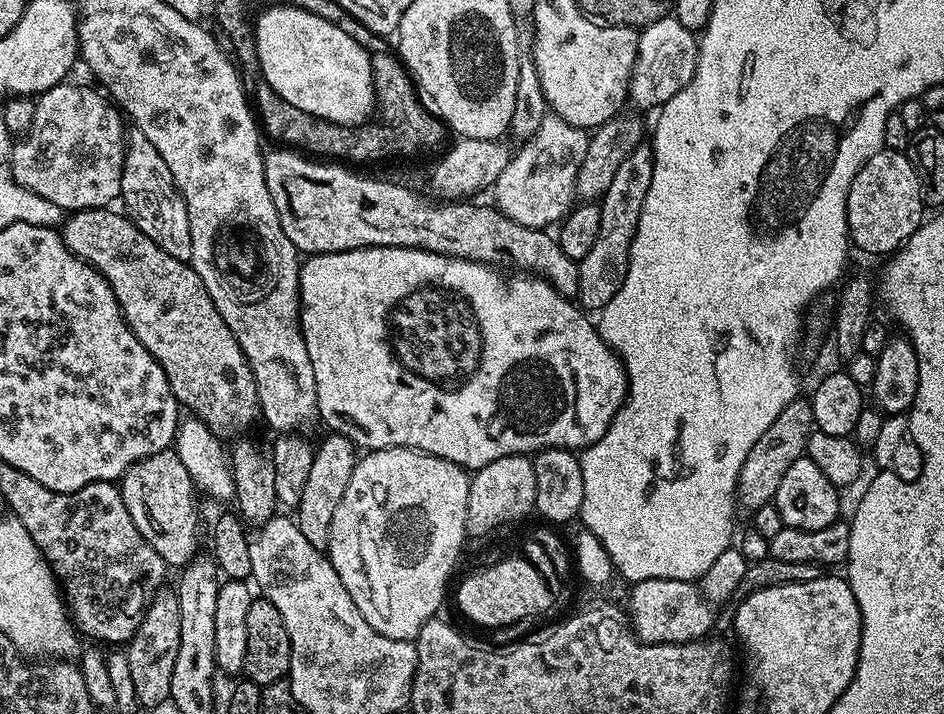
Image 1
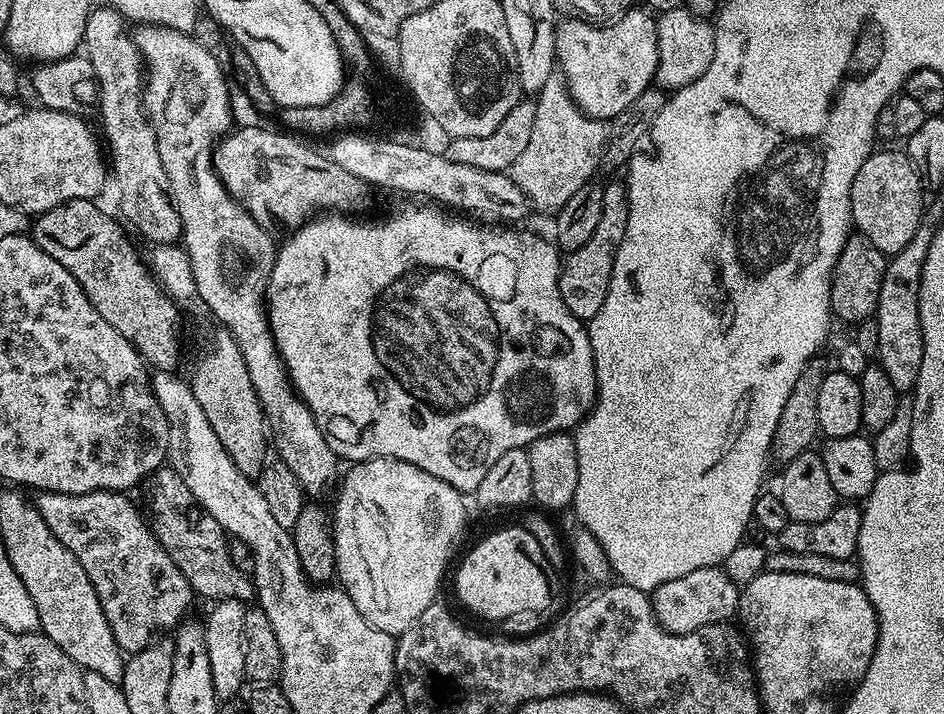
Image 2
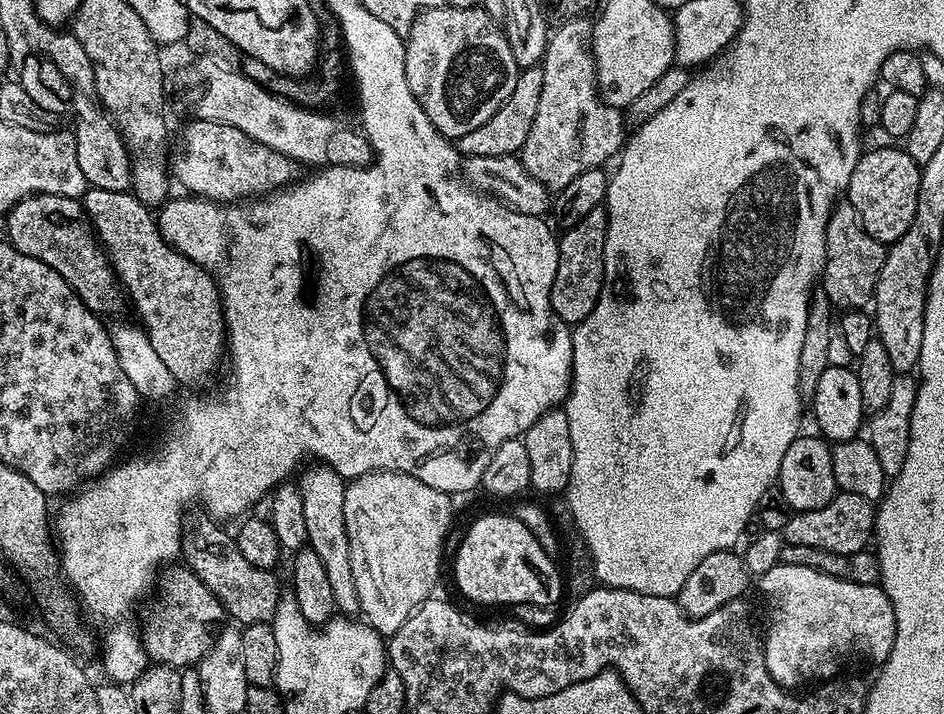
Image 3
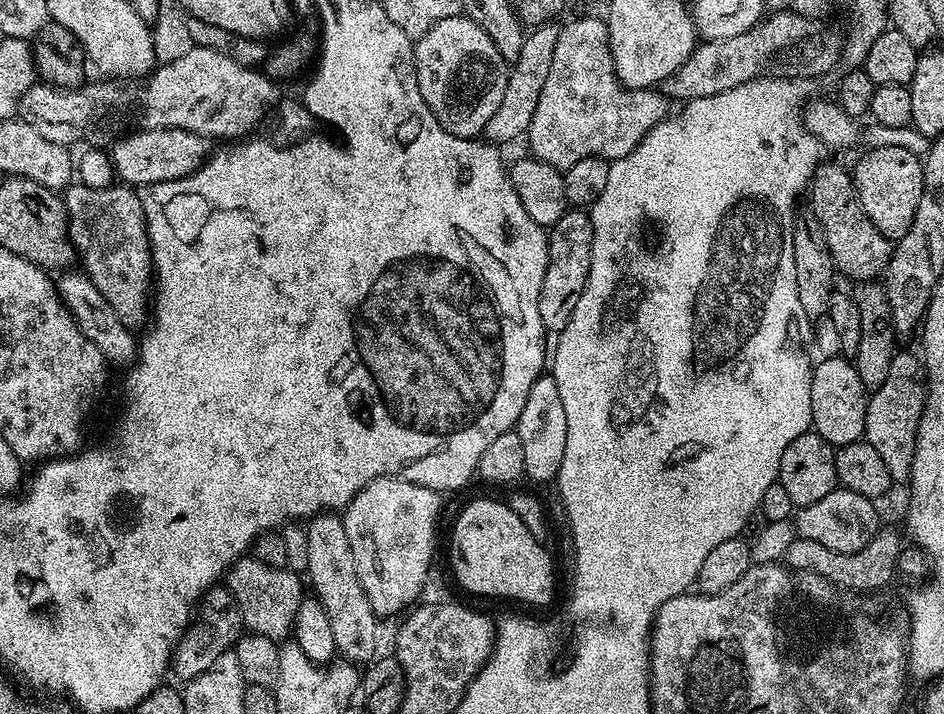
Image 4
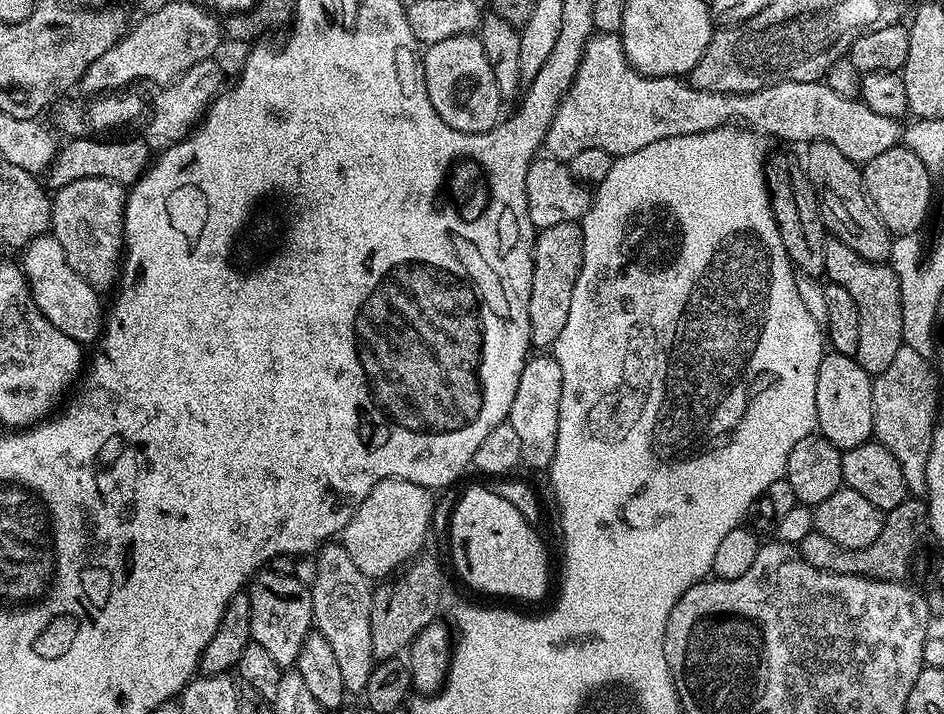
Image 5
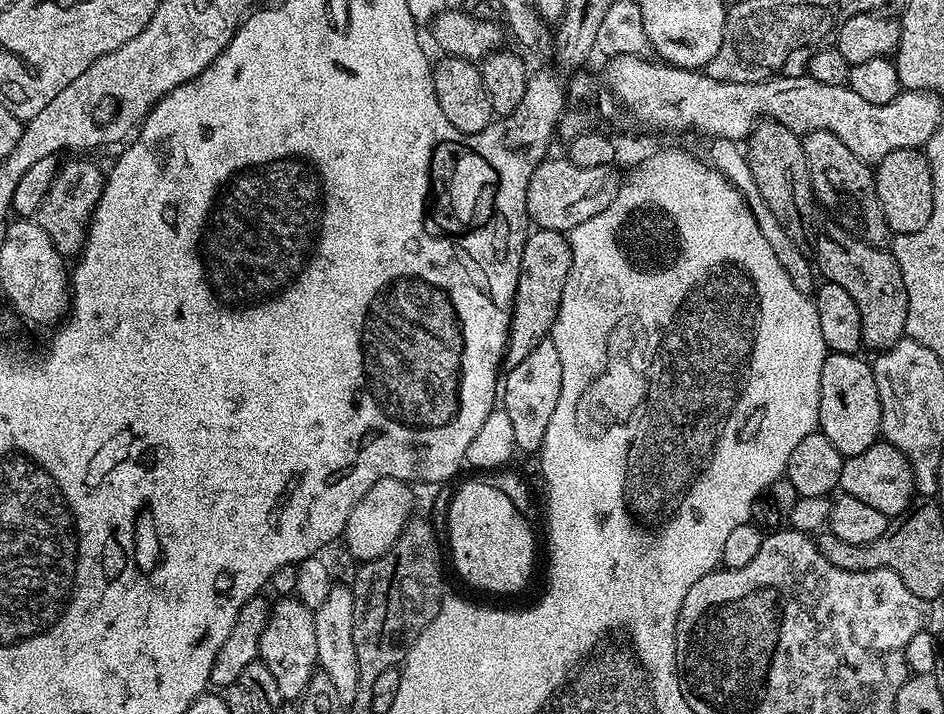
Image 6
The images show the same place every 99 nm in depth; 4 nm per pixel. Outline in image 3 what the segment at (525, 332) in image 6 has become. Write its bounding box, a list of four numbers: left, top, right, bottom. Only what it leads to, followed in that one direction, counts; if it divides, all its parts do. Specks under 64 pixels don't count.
[550,206,608,325]

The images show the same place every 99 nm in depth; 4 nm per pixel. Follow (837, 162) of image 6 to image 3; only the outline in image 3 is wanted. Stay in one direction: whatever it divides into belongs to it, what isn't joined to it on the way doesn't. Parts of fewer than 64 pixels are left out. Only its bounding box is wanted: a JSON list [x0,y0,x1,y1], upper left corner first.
[822,202,888,309]

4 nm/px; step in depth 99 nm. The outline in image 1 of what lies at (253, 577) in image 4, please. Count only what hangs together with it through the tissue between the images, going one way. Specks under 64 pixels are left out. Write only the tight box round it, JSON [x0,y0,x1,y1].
[118,448,200,569]

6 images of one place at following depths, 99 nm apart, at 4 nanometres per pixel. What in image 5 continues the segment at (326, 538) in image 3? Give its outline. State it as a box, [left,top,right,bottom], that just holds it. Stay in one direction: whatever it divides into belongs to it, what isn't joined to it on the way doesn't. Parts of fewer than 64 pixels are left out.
[310,542,374,693]

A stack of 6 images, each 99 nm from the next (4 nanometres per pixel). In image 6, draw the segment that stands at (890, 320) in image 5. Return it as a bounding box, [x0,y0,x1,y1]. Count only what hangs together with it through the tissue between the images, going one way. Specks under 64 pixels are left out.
[814,222,908,350]

